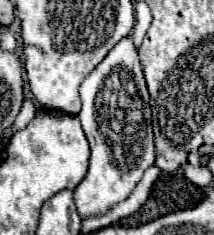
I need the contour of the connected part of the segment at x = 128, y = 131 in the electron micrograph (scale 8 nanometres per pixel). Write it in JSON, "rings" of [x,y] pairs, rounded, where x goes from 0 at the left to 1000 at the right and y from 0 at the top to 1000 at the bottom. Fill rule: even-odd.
{"rings":[[[584,157],[500,226],[500,243],[425,302],[425,319],[379,353],[379,430],[388,455],[369,472],[369,506],[388,532],[388,557],[425,617],[425,685],[416,728],[397,762],[360,787],[341,813],[341,855],[360,872],[360,898],[379,932],[453,923],[500,906],[528,872],[584,855],[631,787],[659,770],[668,736],[715,702],[724,685],[724,600],[715,600],[715,540],[706,540],[706,447],[696,447],[696,396],[659,302],[659,260],[640,234],[640,209],[621,200],[621,174]]]}

